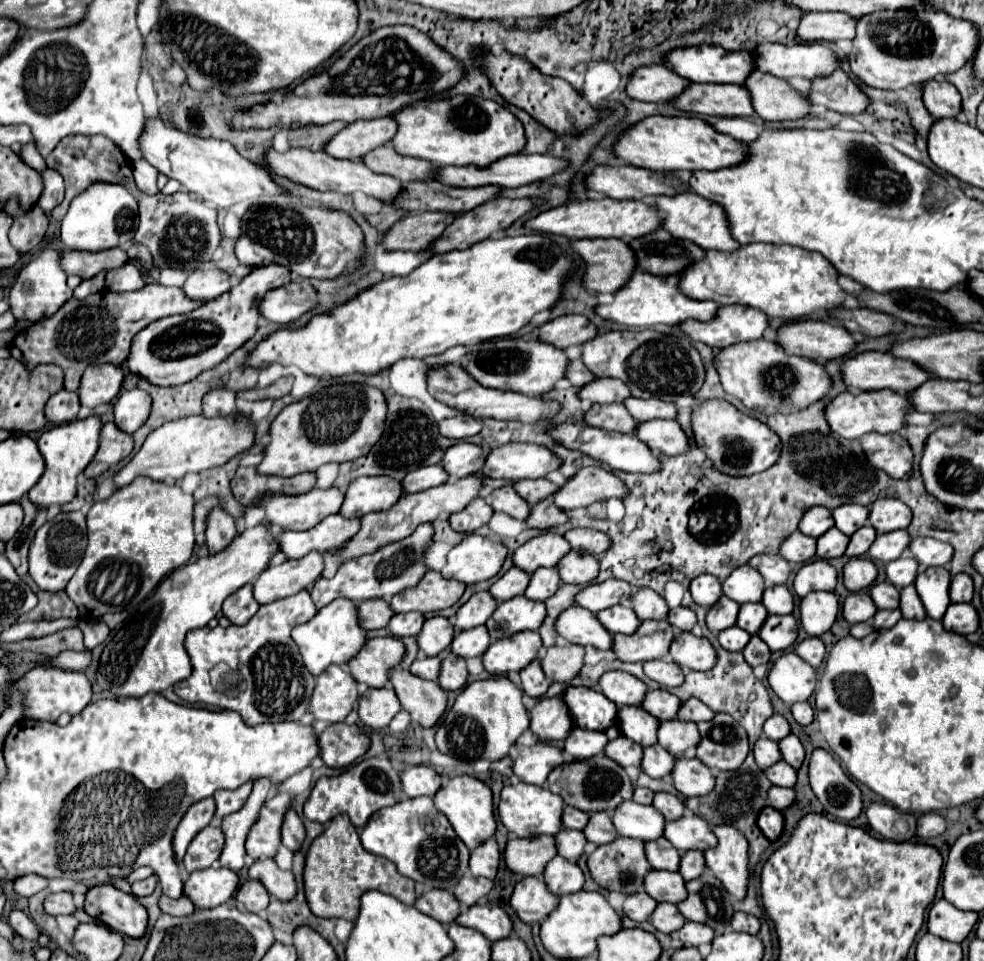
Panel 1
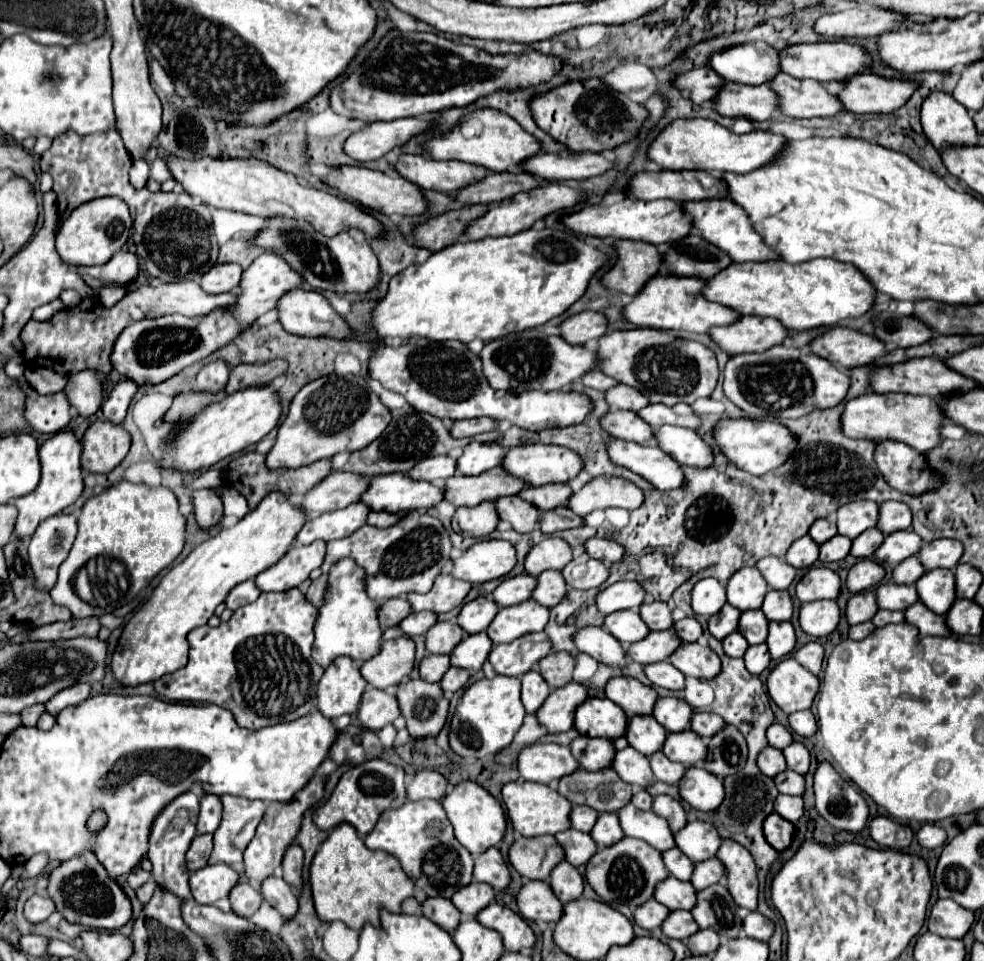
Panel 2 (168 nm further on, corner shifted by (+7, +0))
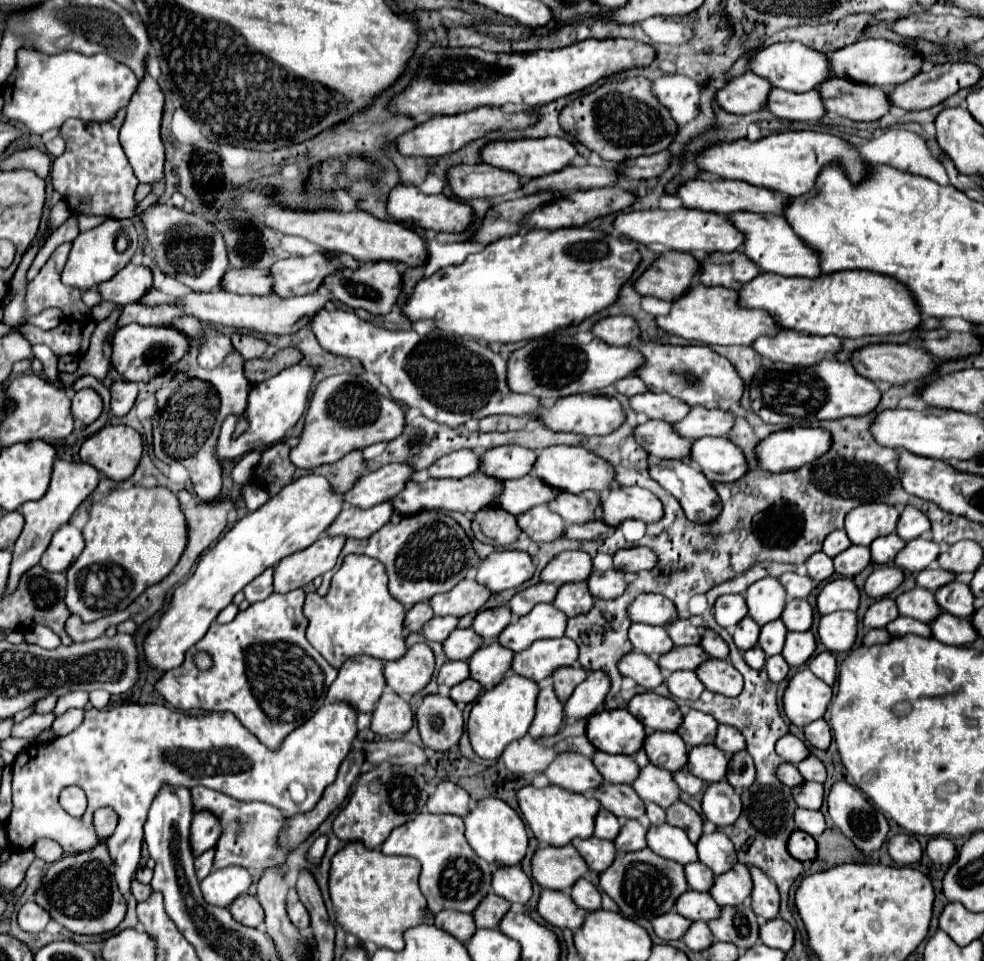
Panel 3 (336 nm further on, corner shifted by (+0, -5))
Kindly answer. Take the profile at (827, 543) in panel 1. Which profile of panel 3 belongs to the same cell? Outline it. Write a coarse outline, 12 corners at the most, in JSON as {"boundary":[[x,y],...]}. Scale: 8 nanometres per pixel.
{"boundary":[[850,546],[834,558],[834,570],[856,576],[870,562],[870,550]]}

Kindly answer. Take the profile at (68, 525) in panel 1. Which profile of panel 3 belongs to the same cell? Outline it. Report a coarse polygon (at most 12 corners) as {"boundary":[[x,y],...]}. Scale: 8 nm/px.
{"boundary":[[70,524],[54,532],[40,566],[66,572],[82,550],[82,532]]}

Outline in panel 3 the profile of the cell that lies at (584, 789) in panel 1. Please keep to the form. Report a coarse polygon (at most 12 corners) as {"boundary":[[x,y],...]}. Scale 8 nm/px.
{"boundary":[[600,784],[594,798],[618,818],[638,818],[644,802],[630,784]]}

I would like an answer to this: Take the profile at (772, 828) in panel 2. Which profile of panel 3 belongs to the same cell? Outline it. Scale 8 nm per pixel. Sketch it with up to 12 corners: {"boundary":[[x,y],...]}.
{"boundary":[[794,830],[788,852],[800,860],[816,856],[816,842],[810,834]]}

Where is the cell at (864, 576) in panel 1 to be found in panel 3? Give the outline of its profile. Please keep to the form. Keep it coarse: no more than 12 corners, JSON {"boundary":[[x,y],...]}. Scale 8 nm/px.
{"boundary":[[880,566],[868,576],[864,590],[880,600],[900,586],[896,566]]}

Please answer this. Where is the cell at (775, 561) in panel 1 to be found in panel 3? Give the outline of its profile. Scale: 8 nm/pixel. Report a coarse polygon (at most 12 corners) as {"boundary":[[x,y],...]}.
{"boundary":[[784,572],[778,580],[788,598],[806,598],[812,578]]}

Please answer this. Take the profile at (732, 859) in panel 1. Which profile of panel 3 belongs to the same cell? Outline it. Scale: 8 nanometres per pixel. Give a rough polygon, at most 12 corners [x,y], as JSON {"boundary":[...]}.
{"boundary":[[750,866],[752,910],[760,920],[778,916],[776,884]]}

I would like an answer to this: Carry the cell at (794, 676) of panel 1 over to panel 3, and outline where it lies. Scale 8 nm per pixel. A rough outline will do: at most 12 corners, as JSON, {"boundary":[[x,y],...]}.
{"boundary":[[802,668],[788,680],[782,702],[802,728],[824,716],[832,688]]}

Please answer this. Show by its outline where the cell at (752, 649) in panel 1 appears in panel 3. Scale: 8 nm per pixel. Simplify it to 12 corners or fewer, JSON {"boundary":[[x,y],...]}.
{"boundary":[[780,654],[766,658],[766,674],[772,682],[786,678],[790,666]]}

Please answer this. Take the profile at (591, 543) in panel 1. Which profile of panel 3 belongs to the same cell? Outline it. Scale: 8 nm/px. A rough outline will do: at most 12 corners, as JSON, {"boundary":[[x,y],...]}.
{"boundary":[[622,548],[614,568],[640,572],[656,566],[650,548]]}

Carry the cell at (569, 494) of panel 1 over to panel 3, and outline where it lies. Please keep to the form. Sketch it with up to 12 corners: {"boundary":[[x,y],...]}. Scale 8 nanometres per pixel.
{"boundary":[[638,486],[612,488],[600,502],[602,520],[656,522],[660,500]]}

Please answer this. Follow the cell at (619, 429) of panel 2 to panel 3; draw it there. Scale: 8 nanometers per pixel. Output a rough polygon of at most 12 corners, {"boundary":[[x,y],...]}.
{"boundary":[[646,420],[634,438],[654,458],[688,458],[690,440],[664,420]]}

